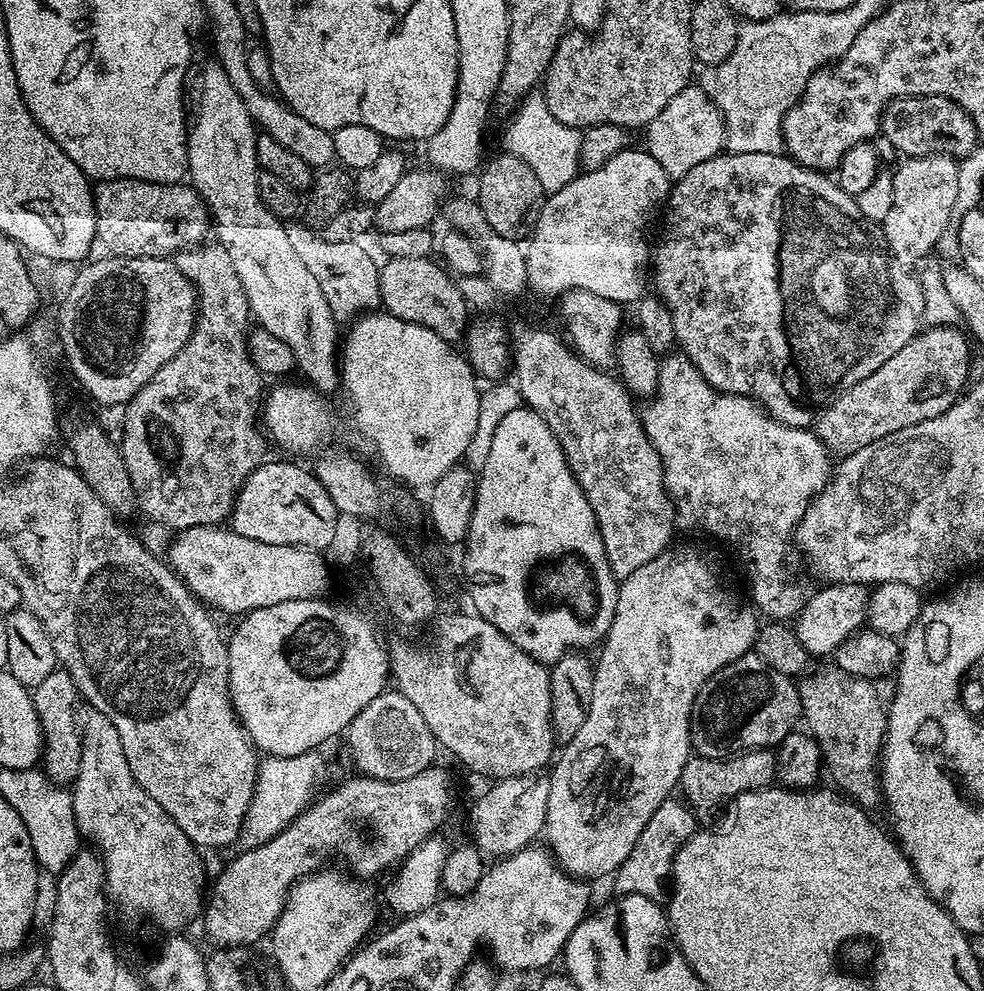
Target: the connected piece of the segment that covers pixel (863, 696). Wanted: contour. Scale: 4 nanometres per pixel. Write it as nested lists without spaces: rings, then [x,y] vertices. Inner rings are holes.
[[[829,666],[809,671],[798,687],[803,723],[808,723],[807,731],[820,747],[827,775],[832,775],[831,783],[861,808],[872,810],[882,800],[878,765],[888,729],[886,704],[876,693],[877,685]]]

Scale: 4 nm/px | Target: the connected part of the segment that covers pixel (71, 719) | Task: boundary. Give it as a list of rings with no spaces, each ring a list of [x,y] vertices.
[[[57,670],[46,674],[46,678],[42,678],[42,682],[38,682],[38,686],[31,689],[31,694],[40,729],[44,735],[42,771],[55,784],[71,785],[75,781],[78,766],[82,762],[78,712],[76,716],[76,700],[78,701],[76,684],[68,672]]]

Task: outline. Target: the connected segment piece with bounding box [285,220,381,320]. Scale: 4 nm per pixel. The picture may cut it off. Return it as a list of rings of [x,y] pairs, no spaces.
[[[294,220],[285,225],[289,241],[302,259],[310,274],[317,279],[323,297],[338,320],[349,319],[361,312],[377,309],[380,303],[380,266],[359,241],[350,243],[330,242],[310,228],[303,221]]]

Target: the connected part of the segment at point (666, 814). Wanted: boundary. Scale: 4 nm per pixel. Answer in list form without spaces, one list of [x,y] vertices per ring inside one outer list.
[[[680,798],[664,800],[654,814],[650,814],[650,820],[646,826],[642,826],[642,834],[638,834],[638,842],[634,842],[634,850],[630,850],[628,863],[622,868],[616,869],[614,880],[620,883],[620,892],[625,896],[630,894],[642,894],[643,896],[659,897],[660,887],[665,887],[672,871],[672,859],[678,854],[678,850],[684,845],[685,840],[692,837],[697,831],[697,815]]]

